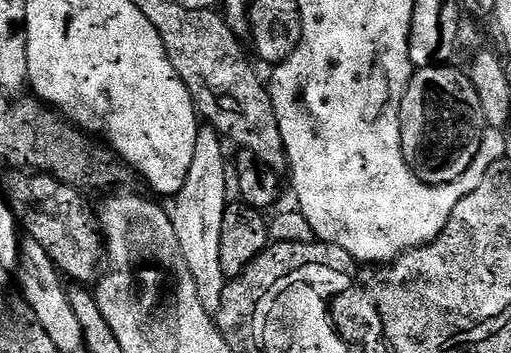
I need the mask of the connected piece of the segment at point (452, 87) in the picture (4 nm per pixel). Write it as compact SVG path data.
M447 63L417 70L400 103L404 159L410 170L429 185L460 179L460 175L472 167L472 159L476 159L476 151L480 151L482 134L488 128L469 72L462 70L461 73L454 67Z

